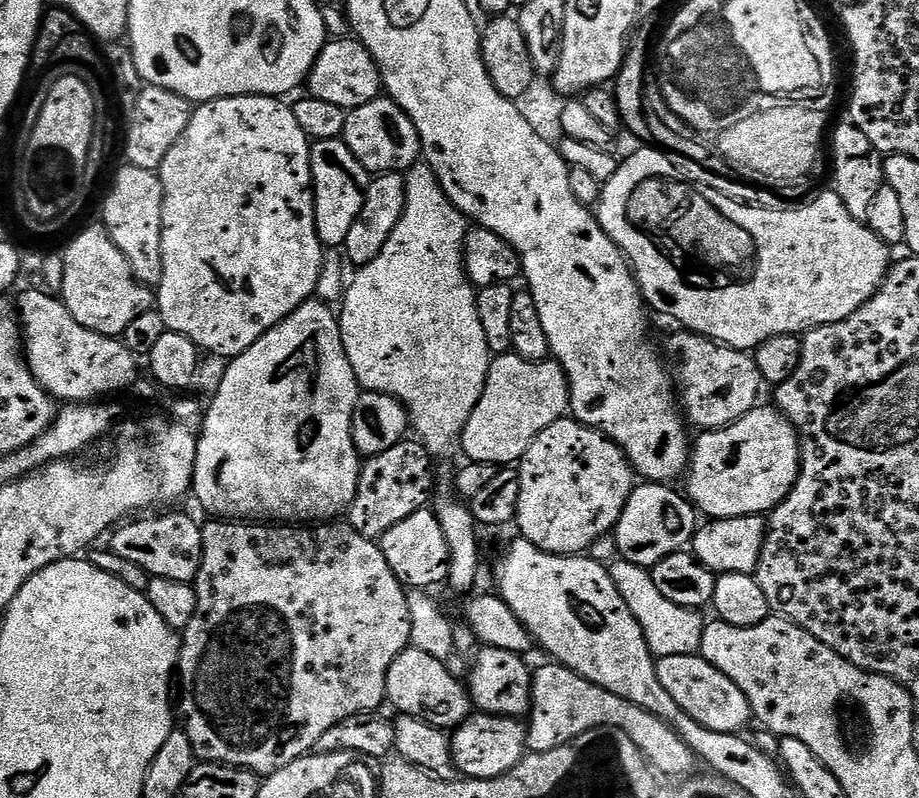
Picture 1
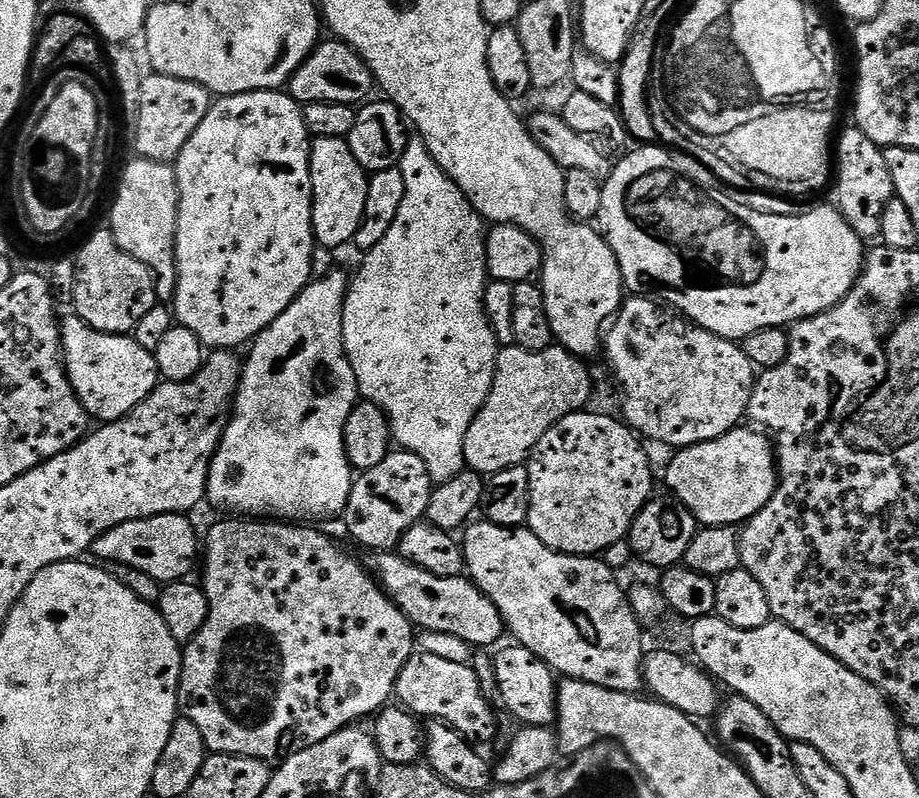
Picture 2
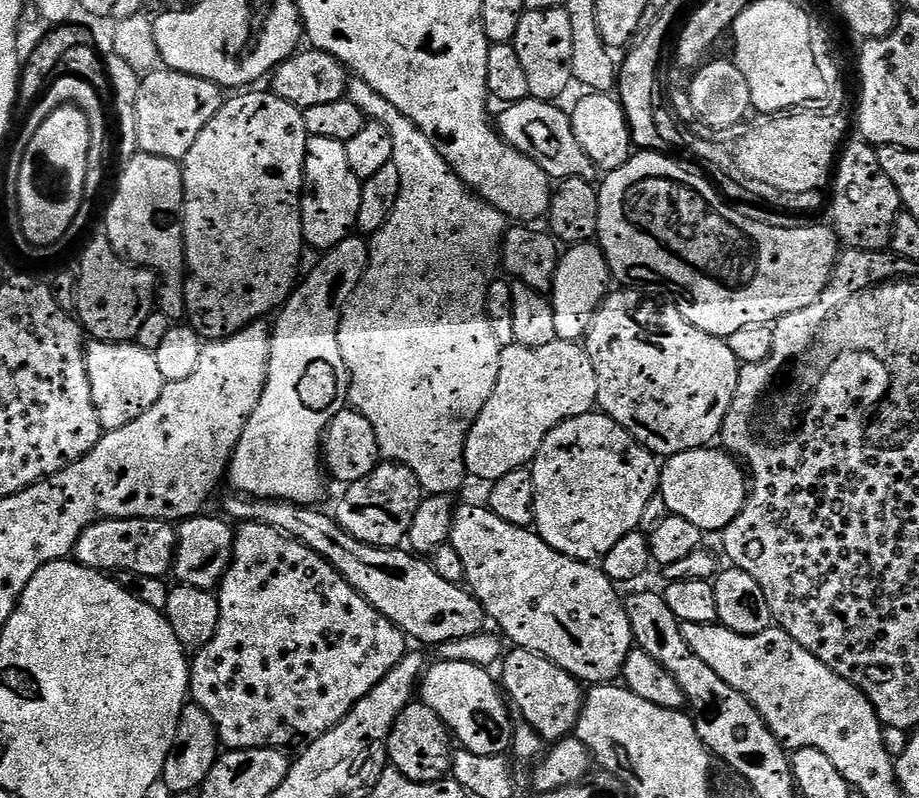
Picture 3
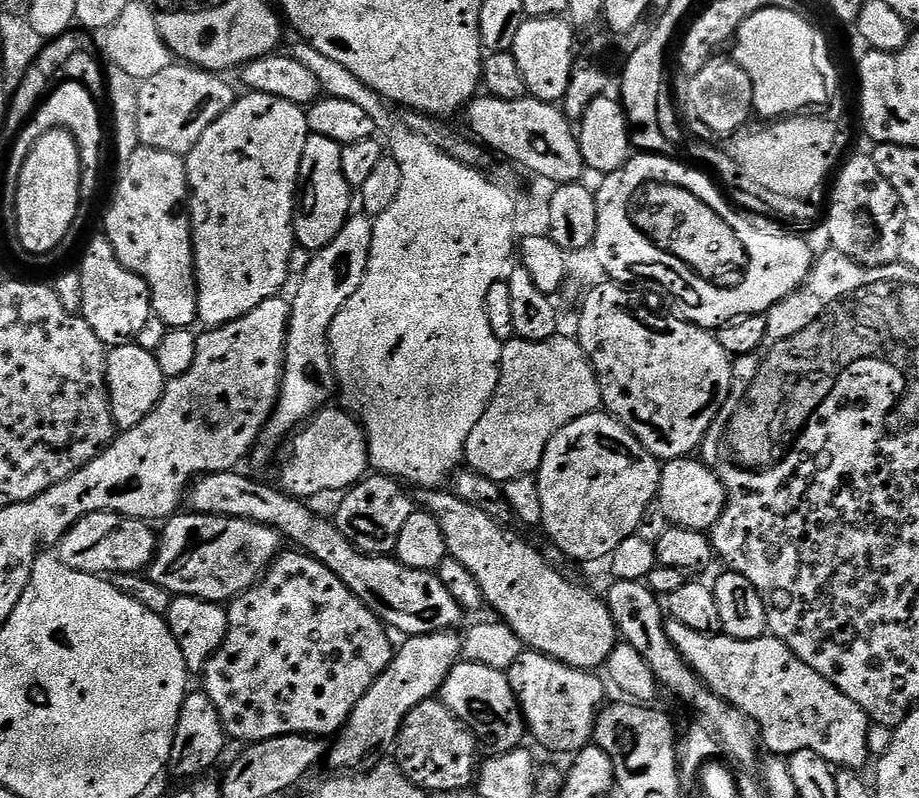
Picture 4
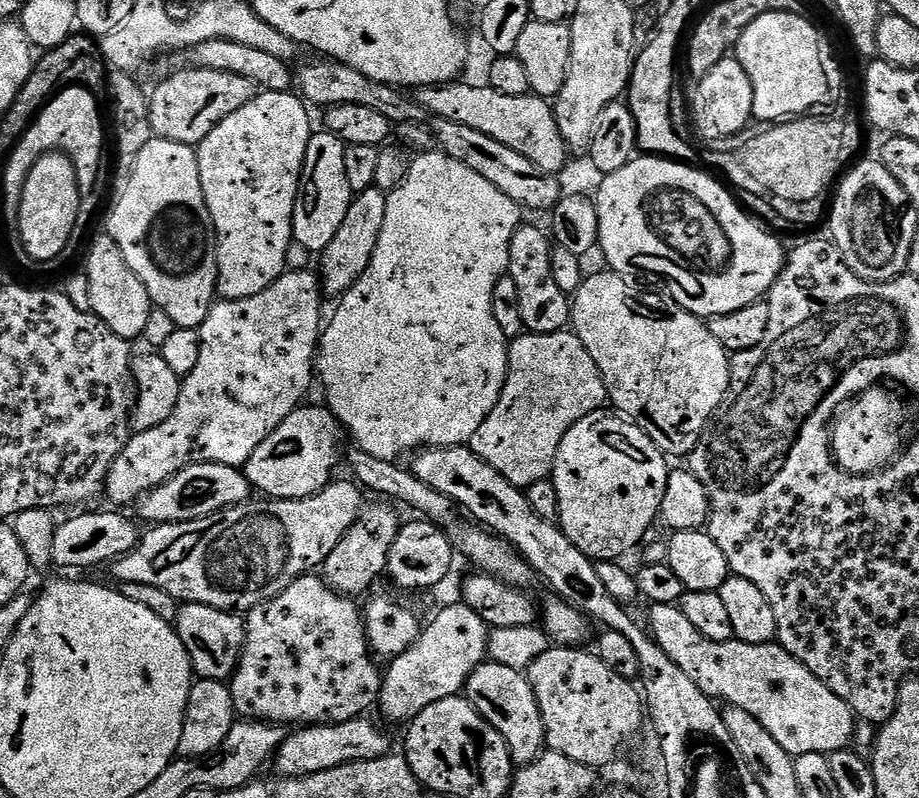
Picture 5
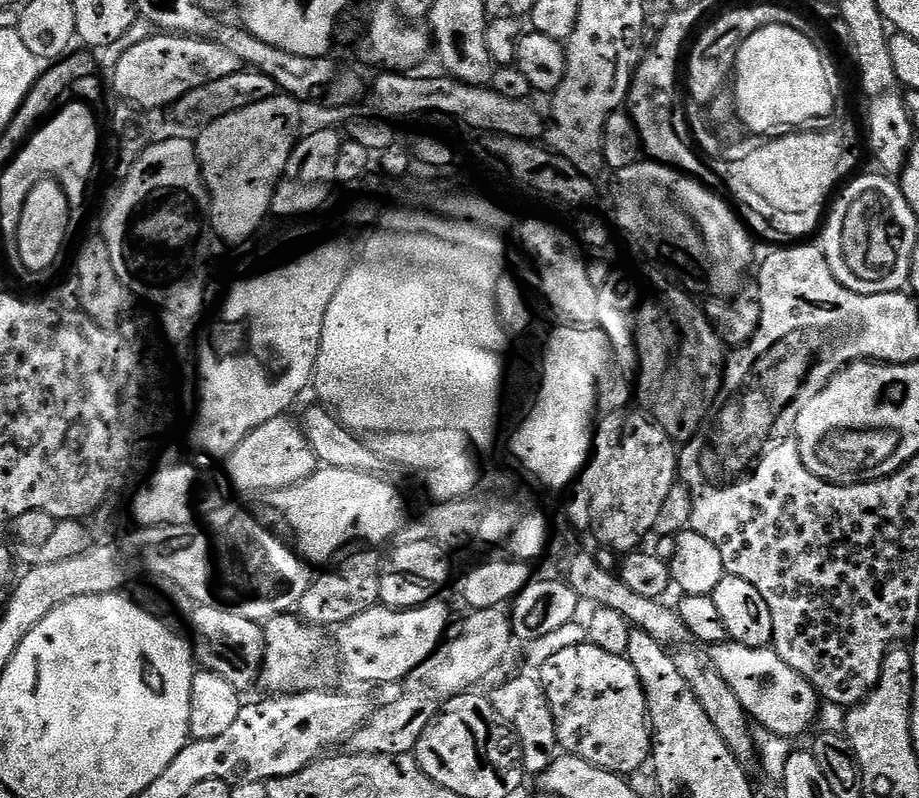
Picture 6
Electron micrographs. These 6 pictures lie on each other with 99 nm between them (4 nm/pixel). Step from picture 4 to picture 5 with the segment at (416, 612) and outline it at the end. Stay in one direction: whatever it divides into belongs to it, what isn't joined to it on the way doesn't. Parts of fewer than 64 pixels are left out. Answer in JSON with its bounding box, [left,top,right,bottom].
[139,464,253,526]

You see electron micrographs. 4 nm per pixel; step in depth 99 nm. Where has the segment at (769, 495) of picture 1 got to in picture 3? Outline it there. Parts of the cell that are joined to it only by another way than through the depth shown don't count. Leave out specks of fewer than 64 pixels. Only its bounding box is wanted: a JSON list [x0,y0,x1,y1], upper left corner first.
[658,446,750,534]

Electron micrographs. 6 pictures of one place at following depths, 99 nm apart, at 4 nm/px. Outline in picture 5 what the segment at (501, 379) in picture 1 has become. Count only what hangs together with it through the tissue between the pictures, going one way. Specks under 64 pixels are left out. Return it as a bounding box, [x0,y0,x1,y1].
[470,330,608,490]

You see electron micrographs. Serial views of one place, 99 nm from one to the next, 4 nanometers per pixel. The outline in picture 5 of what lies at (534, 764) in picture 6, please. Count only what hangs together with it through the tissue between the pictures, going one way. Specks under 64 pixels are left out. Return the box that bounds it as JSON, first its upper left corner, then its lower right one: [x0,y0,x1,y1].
[466,662,545,765]

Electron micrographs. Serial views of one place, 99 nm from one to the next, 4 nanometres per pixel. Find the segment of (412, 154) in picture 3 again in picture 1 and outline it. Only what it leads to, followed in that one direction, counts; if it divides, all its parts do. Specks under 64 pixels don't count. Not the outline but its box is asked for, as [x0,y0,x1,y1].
[338,162,494,456]

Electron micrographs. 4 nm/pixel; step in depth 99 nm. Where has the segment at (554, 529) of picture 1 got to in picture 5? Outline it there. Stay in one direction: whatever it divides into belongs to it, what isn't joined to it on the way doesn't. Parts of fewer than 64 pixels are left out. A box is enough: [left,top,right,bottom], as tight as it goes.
[551,410,670,562]

